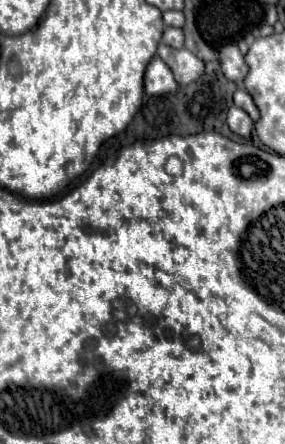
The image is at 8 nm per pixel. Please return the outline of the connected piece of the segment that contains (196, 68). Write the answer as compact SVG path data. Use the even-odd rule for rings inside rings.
M166 45L158 47L158 57L172 69L178 85L188 85L204 73L204 61L192 55L188 49L168 49Z

